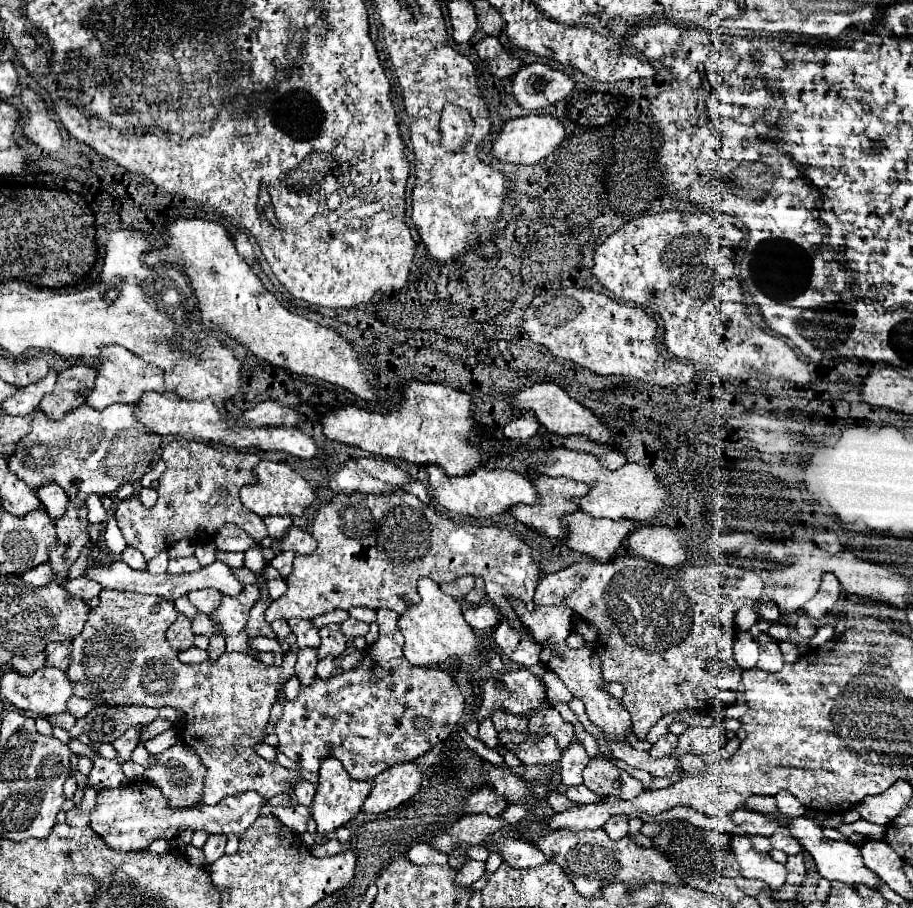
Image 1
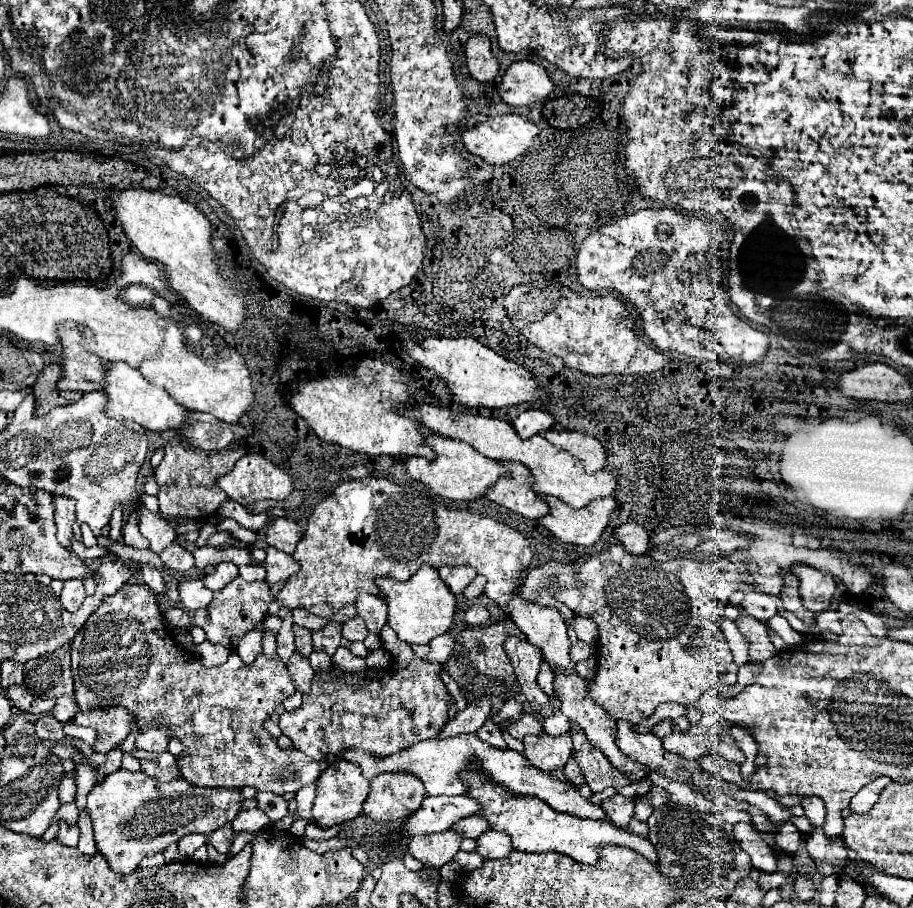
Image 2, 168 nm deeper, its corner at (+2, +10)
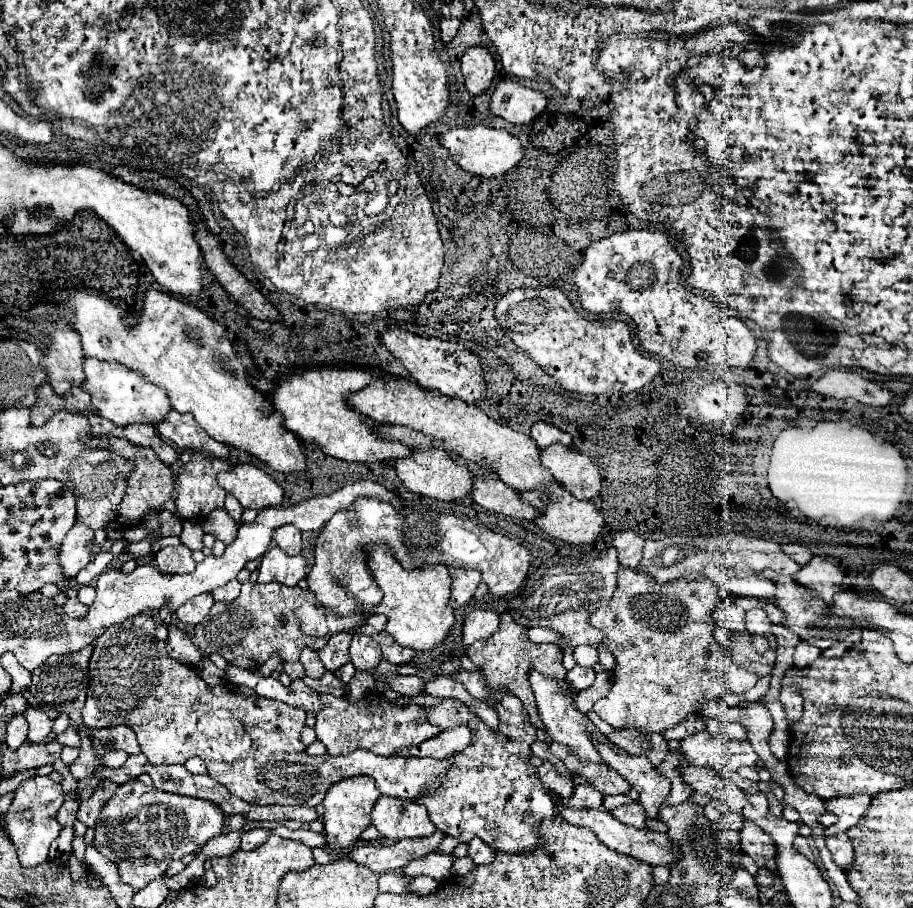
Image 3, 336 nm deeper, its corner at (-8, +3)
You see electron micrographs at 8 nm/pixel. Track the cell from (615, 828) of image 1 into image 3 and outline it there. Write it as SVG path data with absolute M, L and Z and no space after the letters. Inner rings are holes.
M633 802L633 804L625 804L625 806L617 806L611 810L611 816L617 818L619 822L627 824L627 826L633 826L633 828L645 828L645 810Z

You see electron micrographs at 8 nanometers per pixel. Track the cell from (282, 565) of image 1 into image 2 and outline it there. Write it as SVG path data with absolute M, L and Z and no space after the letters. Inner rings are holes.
M275 547L267 549L265 571L267 571L267 583L269 585L277 585L279 581L289 579L297 569L299 569L299 563L291 555L285 555L283 551L279 551Z

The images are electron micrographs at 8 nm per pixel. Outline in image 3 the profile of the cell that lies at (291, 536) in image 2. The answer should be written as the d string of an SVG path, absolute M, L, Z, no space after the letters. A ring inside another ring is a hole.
M281 526L273 532L273 544L277 544L283 552L295 556L301 552L301 532L295 526Z

